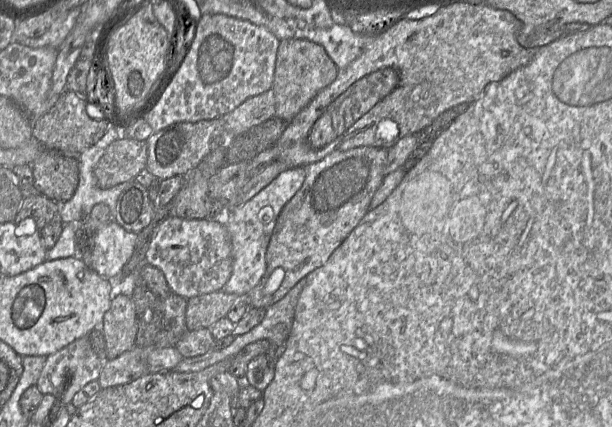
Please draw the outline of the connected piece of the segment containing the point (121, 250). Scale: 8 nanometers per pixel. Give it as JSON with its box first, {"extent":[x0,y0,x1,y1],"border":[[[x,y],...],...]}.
{"extent":[82,222,138,281],"border":[[[116,222],[98,229],[92,237],[91,252],[82,256],[86,264],[111,281],[119,279],[122,269],[137,249],[138,235]]]}

